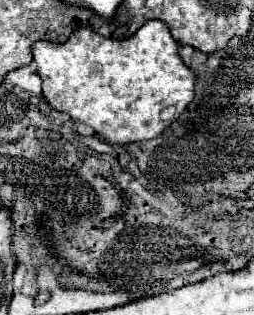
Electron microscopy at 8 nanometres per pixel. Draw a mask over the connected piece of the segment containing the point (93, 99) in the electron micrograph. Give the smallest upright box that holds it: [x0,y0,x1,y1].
[33,20,195,144]

